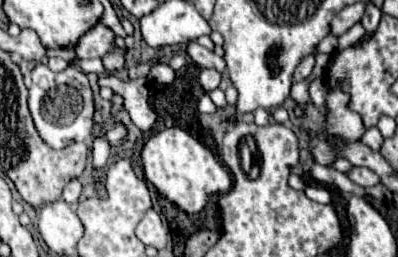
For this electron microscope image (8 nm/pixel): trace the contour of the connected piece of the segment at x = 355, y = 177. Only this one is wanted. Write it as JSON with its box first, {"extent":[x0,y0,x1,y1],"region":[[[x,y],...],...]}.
{"extent":[347,166,379,188],"region":[[[355,166],[351,172],[347,172],[347,176],[349,176],[355,184],[359,184],[359,186],[363,186],[363,188],[369,188],[369,186],[379,184],[379,176],[377,176],[373,170],[369,170],[369,168],[359,168],[359,166]]]}

